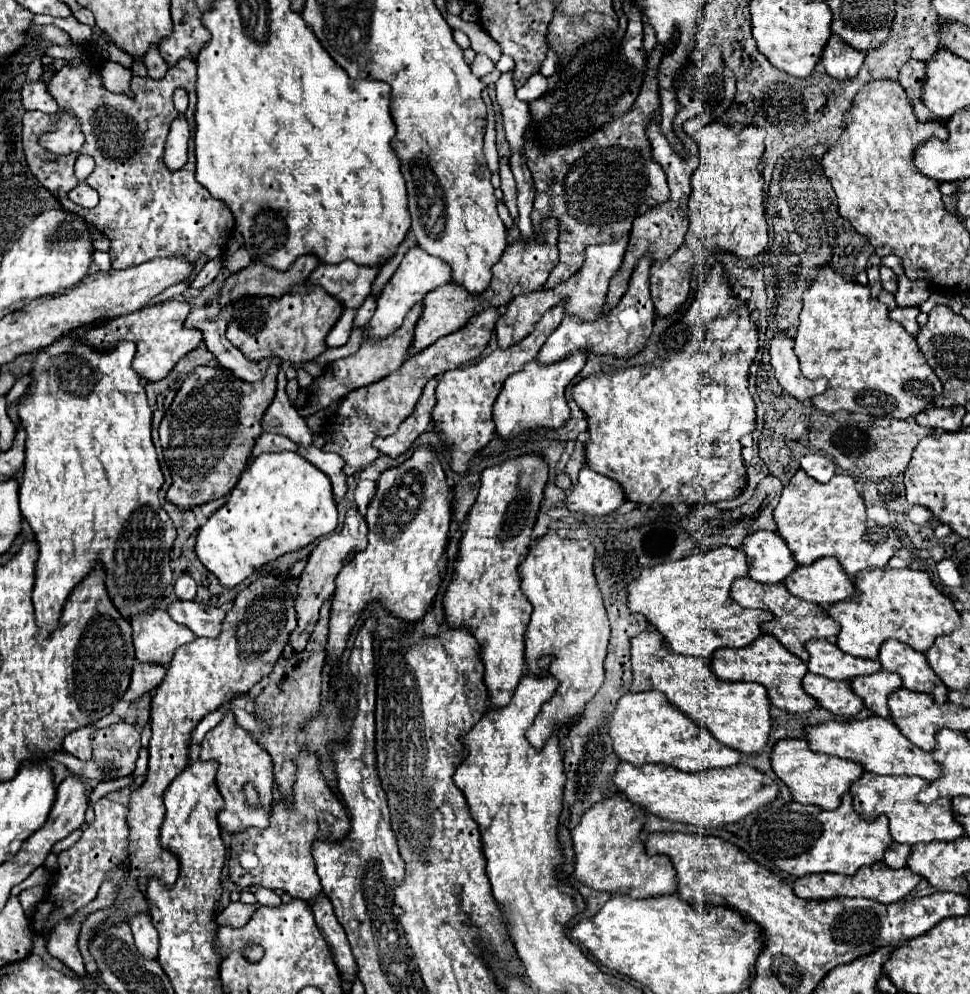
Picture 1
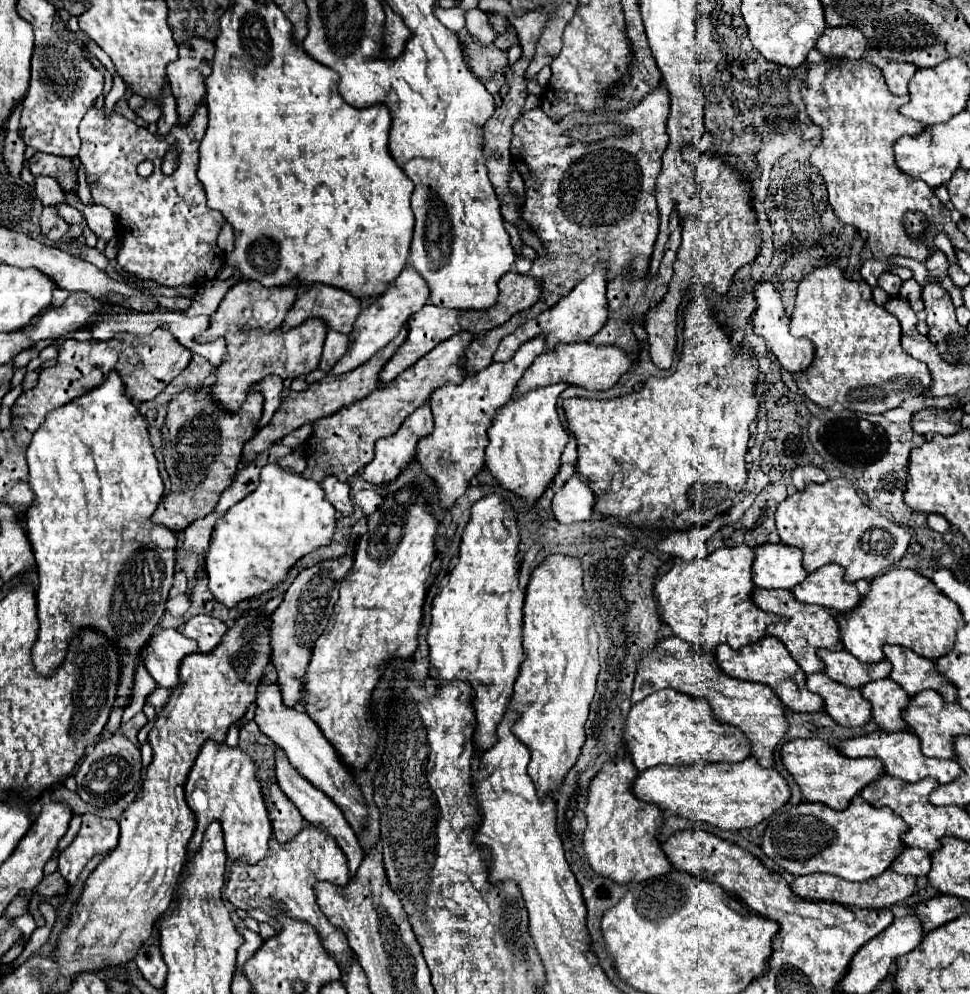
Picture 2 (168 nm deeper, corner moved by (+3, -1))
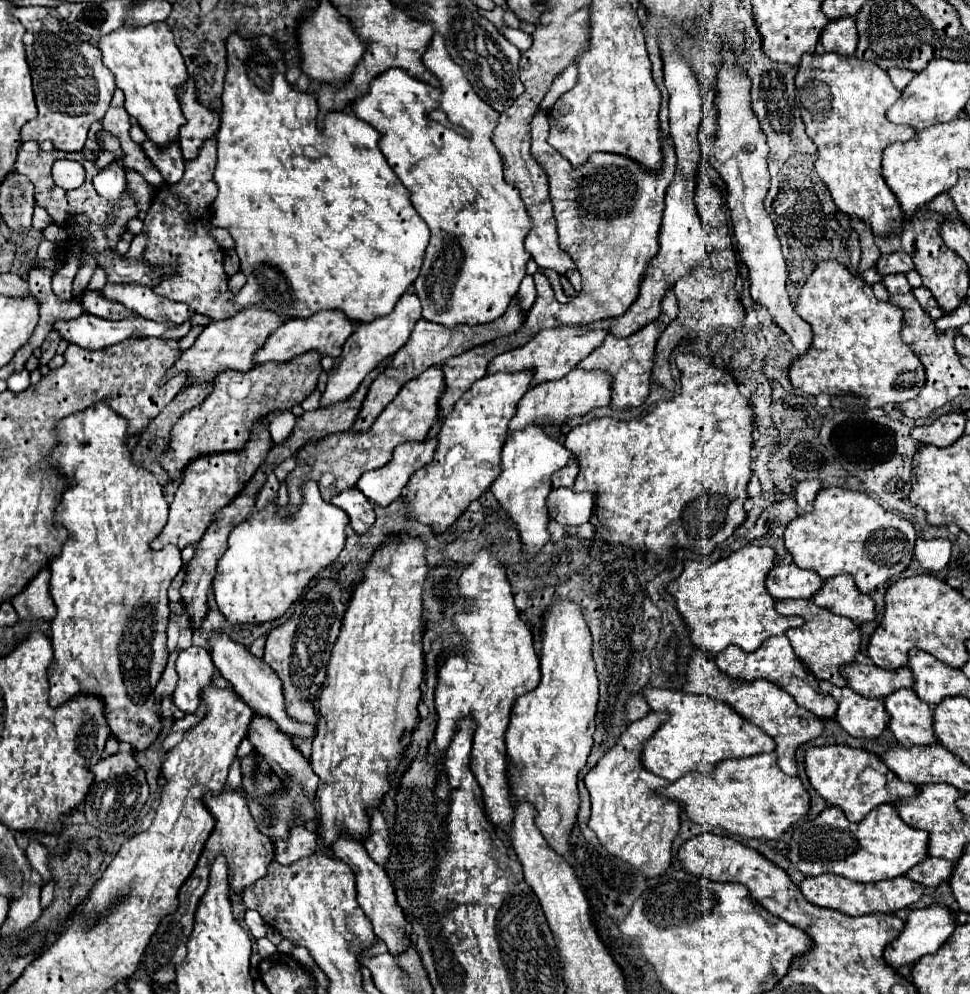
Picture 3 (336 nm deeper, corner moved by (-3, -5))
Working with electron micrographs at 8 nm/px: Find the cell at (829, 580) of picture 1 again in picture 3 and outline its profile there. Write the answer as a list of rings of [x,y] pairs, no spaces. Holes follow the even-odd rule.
[[[837,575],[833,579],[827,579],[823,587],[811,597],[811,601],[819,607],[833,611],[835,615],[849,617],[857,623],[875,619],[873,599],[857,591],[851,575]]]

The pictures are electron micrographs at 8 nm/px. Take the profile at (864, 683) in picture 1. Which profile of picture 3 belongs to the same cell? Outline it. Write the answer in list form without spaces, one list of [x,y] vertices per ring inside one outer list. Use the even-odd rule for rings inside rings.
[[[901,689],[885,695],[883,705],[889,713],[889,729],[893,737],[905,745],[929,745],[935,743],[933,735],[933,709],[927,703],[921,703],[911,689]]]

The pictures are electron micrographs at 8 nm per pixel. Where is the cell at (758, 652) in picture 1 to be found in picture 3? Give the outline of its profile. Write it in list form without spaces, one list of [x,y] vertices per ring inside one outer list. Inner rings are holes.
[[[777,635],[773,639],[767,639],[753,653],[741,651],[739,647],[727,647],[725,651],[721,651],[721,653],[715,655],[715,661],[717,661],[717,667],[725,675],[729,675],[733,679],[745,679],[745,681],[765,679],[769,683],[777,683],[781,689],[785,689],[789,695],[793,695],[793,699],[797,701],[797,705],[801,705],[807,711],[813,711],[817,717],[833,717],[835,711],[837,711],[837,701],[831,695],[823,695],[819,691],[817,679],[797,659],[797,655],[793,653],[793,647],[791,647],[791,643],[789,643],[789,639],[785,635]]]

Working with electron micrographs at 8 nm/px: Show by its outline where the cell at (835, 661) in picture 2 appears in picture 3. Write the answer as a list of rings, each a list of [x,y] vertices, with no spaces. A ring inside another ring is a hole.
[[[845,663],[841,667],[843,677],[847,679],[847,685],[869,699],[881,699],[901,687],[911,687],[911,671],[909,667],[899,667],[893,671],[885,671],[881,667],[869,665],[869,663]]]

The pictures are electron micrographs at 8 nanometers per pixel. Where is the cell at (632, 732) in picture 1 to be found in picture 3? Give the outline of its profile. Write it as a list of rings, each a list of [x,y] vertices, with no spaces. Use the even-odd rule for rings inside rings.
[[[647,687],[641,693],[645,695],[651,711],[667,713],[667,721],[663,721],[657,733],[645,741],[641,757],[647,771],[665,777],[667,781],[675,781],[687,771],[707,773],[723,759],[771,753],[775,749],[775,743],[767,733],[741,719],[729,705],[713,697],[653,687]]]

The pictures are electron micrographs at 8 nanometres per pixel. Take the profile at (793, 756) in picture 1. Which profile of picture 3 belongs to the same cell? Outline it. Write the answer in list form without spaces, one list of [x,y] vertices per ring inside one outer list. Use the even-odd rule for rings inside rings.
[[[845,745],[807,747],[805,773],[811,781],[811,787],[827,801],[827,805],[841,807],[849,821],[861,821],[873,807],[917,793],[917,785],[905,783],[893,775],[893,771],[889,771],[885,763],[877,759],[877,755]]]

